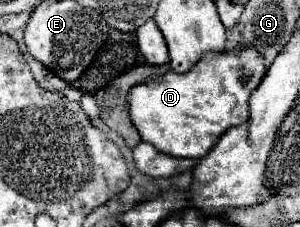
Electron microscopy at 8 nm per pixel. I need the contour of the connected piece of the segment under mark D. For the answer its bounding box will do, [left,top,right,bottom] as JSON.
[129,46,263,160]

